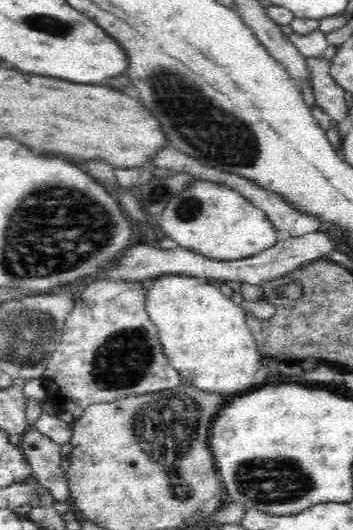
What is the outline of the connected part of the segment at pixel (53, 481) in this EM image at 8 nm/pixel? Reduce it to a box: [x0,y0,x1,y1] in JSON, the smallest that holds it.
[19,399,73,508]

